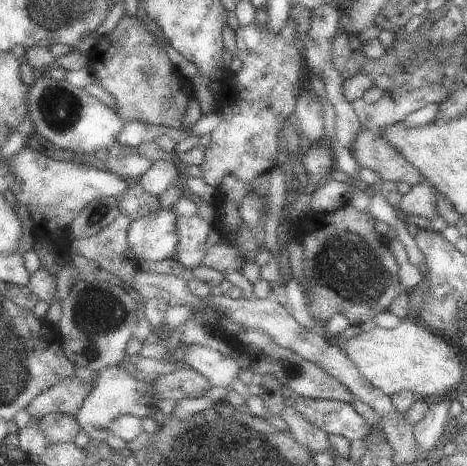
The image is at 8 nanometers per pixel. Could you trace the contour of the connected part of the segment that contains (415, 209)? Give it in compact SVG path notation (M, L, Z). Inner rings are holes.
M430 181L414 184L411 186L411 190L403 195L401 209L404 213L410 214L416 217L427 217L428 219L434 219L436 215L441 215L439 212L438 202L441 195L437 190L437 187Z

